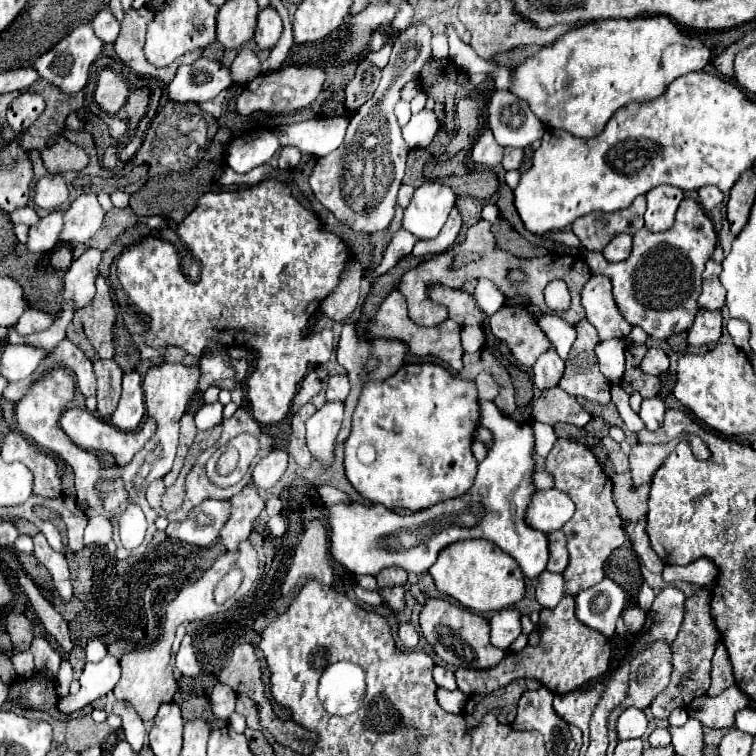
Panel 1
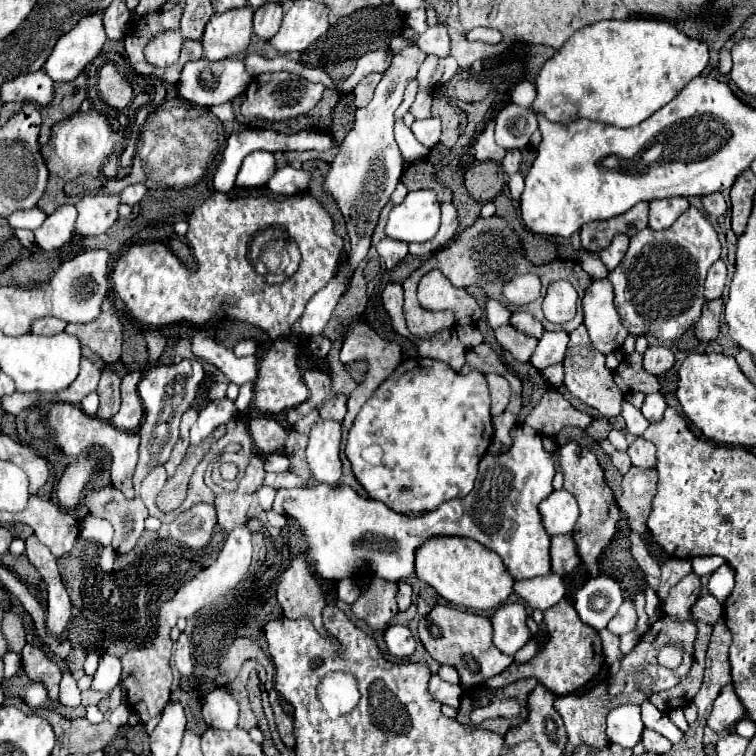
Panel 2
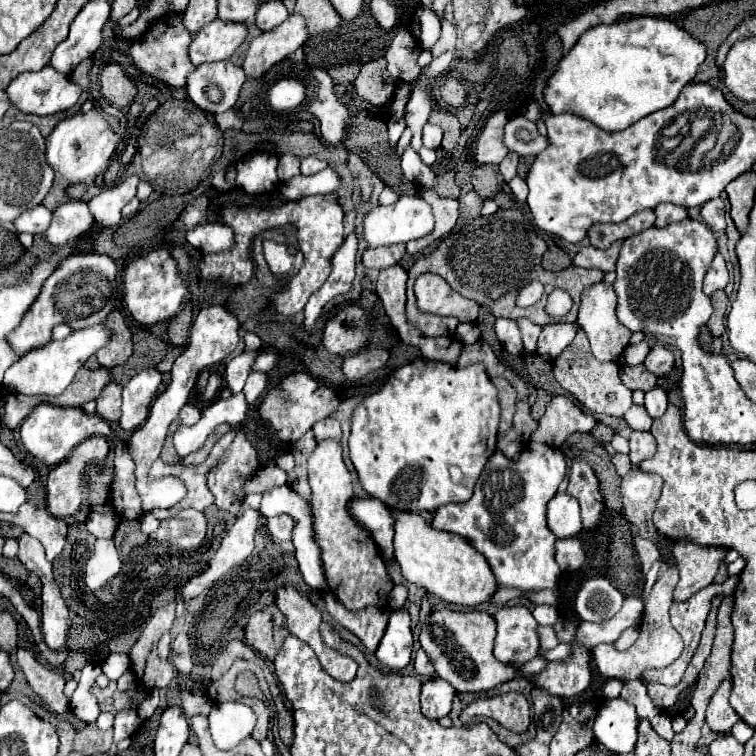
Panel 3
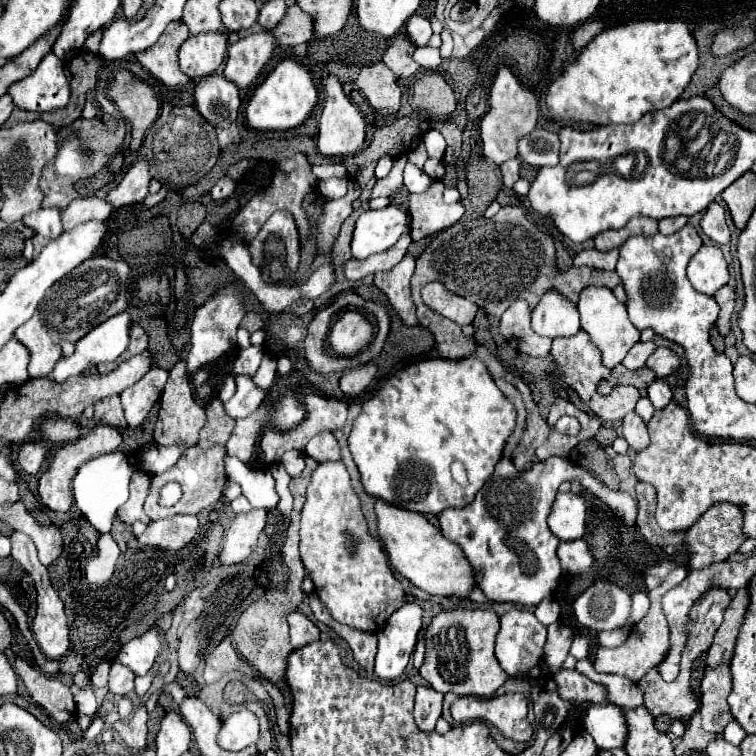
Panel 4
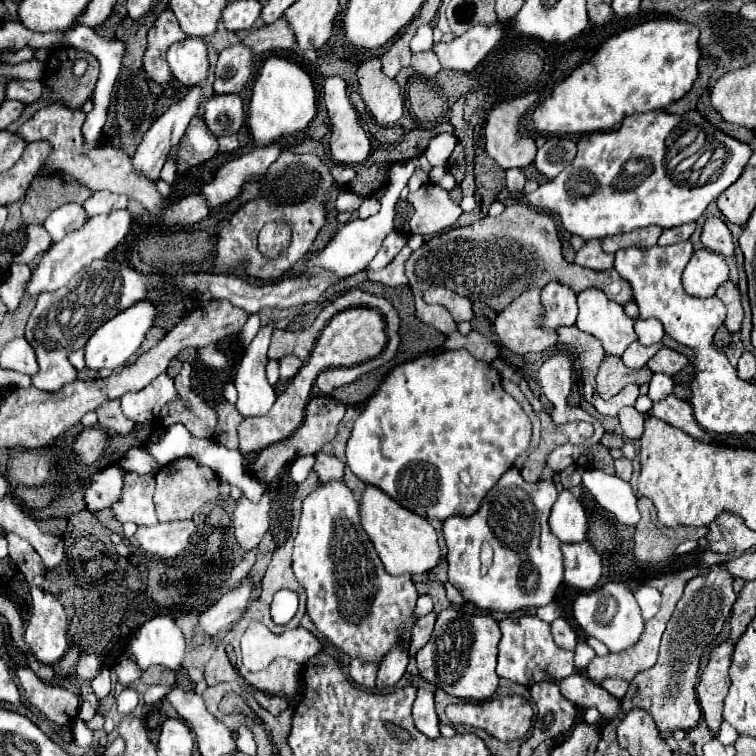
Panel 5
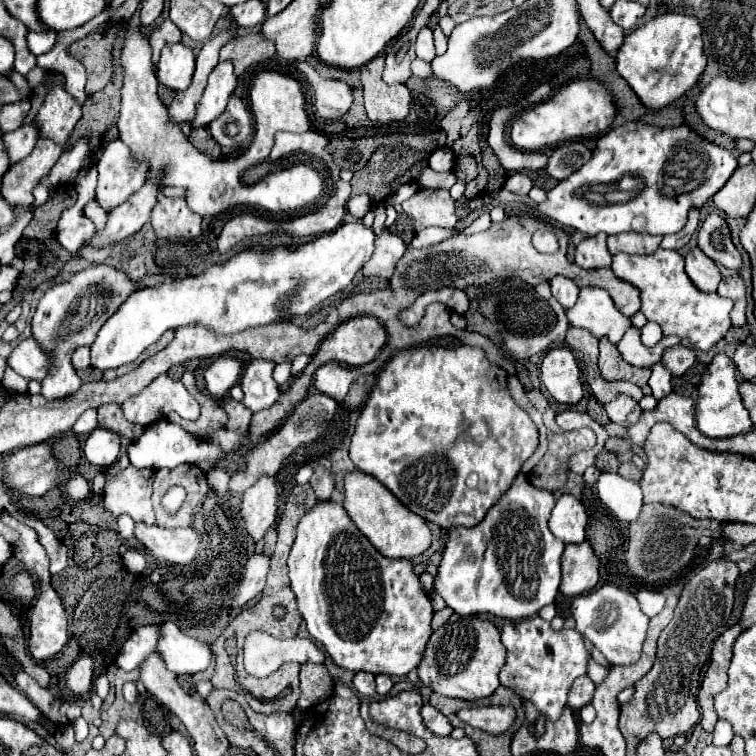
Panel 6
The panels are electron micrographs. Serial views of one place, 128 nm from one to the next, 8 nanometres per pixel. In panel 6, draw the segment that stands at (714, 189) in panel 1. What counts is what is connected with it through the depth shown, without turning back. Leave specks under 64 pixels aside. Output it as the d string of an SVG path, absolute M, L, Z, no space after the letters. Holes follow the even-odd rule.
M710 214L706 216L700 232L698 232L698 248L712 258L716 264L738 270L742 266L742 256L732 244L730 228L722 216Z

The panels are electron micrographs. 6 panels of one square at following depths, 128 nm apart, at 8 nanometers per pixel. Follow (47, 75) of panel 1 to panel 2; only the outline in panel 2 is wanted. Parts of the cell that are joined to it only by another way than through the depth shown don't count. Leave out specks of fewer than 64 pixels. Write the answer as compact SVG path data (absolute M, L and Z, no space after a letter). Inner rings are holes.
M102 14L86 16L68 34L60 36L44 64L44 70L52 80L70 82L98 56L104 42L106 32L102 28Z

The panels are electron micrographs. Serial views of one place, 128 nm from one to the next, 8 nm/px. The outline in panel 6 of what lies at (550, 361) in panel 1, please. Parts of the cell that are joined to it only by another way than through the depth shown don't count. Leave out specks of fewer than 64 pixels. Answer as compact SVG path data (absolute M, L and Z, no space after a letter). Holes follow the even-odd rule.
M556 276L550 280L552 296L562 304L564 310L570 310L578 300L578 286L566 276Z

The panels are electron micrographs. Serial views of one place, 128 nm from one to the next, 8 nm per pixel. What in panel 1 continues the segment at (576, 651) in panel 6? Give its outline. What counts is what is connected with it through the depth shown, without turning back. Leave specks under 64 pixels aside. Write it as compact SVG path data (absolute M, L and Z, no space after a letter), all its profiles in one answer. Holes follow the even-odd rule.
M516 608L500 610L490 620L490 642L500 648L508 650L510 644L520 636L520 612Z

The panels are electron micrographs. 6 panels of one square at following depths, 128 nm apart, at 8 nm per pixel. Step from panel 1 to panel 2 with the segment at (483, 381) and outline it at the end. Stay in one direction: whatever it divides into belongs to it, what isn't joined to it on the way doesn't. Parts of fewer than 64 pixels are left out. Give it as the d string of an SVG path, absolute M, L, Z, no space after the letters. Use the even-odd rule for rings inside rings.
M486 374L486 382L488 382L488 390L490 390L490 412L492 412L492 416L496 416L496 414L504 412L504 408L508 404L510 386L498 374Z

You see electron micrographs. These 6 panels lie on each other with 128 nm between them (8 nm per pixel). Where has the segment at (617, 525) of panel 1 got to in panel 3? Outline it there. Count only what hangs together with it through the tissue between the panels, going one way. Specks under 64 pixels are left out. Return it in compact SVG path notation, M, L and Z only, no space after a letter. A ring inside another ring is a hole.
M574 458L568 472L568 494L572 494L582 508L582 526L584 530L594 530L602 524L604 518L604 498L600 494L600 482L582 458Z

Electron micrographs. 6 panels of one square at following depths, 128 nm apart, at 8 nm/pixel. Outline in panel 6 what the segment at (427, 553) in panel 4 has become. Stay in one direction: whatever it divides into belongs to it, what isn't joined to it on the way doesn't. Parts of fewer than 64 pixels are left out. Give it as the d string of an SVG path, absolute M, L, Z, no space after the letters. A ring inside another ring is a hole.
M358 470L346 474L344 494L346 494L344 508L350 514L352 522L356 522L360 532L364 532L364 536L374 544L376 550L380 550L382 556L392 560L398 558L412 560L416 556L422 556L422 552L430 548L432 532L426 520L410 512L406 506L402 506L400 500L396 500L396 496L392 496L392 492L388 492L388 488L384 488L384 484L380 484L374 476Z

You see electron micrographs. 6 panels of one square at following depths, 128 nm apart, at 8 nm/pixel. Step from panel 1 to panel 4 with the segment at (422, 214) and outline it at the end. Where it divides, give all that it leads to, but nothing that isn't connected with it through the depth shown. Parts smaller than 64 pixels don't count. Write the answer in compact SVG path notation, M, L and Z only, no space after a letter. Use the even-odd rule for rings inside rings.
M386 206L382 210L364 210L356 220L352 240L354 258L362 260L370 254L392 248L402 234L410 232L410 224L410 214L396 206Z

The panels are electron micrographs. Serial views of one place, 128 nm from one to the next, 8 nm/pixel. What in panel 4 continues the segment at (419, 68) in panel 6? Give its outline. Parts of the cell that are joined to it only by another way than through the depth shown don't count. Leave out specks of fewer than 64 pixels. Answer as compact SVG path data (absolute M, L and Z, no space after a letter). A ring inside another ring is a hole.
M428 46L416 48L414 60L416 60L422 68L432 68L432 70L436 70L436 68L442 64L442 58L440 58L438 50L436 50L436 48L428 48Z

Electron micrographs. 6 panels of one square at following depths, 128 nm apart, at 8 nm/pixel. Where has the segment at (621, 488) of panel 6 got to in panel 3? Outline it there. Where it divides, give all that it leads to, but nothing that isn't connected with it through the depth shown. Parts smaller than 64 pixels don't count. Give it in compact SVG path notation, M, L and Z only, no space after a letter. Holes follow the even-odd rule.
M530 442L516 458L506 458L504 454L496 452L488 458L484 472L480 474L480 478L474 486L472 498L462 504L440 506L434 512L430 526L436 530L448 530L448 532L464 536L474 548L478 548L478 552L482 552L486 556L500 586L518 588L524 592L556 588L558 578L560 578L560 568L554 560L556 536L546 526L546 504L550 498L554 498L564 476L566 476L566 462L558 448Z

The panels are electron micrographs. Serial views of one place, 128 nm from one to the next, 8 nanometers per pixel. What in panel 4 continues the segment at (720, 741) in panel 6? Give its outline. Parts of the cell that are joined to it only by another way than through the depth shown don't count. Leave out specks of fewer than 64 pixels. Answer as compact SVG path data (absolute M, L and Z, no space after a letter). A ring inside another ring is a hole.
M732 720L732 722L726 726L726 730L724 730L724 738L726 738L728 742L736 744L736 746L738 746L746 736L748 736L746 730L744 730L736 720Z

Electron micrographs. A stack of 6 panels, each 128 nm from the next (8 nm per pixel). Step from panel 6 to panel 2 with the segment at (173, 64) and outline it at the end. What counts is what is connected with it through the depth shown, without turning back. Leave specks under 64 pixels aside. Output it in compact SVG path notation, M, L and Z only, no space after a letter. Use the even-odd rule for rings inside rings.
M250 6L214 14L202 36L204 58L224 60L246 52L252 36L252 16L254 10Z

